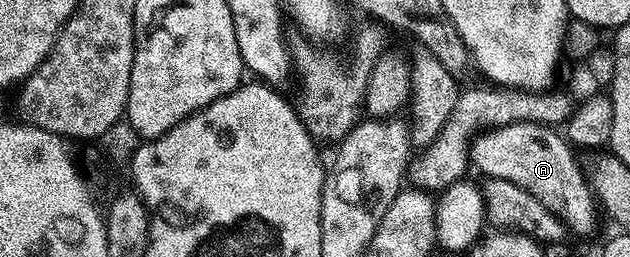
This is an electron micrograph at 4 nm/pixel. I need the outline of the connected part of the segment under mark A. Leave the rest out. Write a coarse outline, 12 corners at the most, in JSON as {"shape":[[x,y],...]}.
{"shape":[[553,127],[479,135],[470,162],[590,236],[600,208]]}

